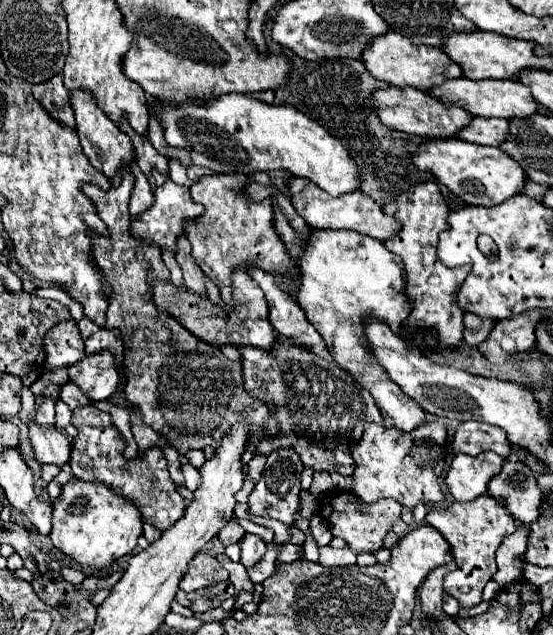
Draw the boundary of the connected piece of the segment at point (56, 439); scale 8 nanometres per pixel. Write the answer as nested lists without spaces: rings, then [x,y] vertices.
[[[33,424],[29,428],[29,438],[31,438],[35,460],[39,460],[39,464],[55,464],[61,468],[63,464],[69,462],[71,444],[59,430],[55,428],[45,430]]]

